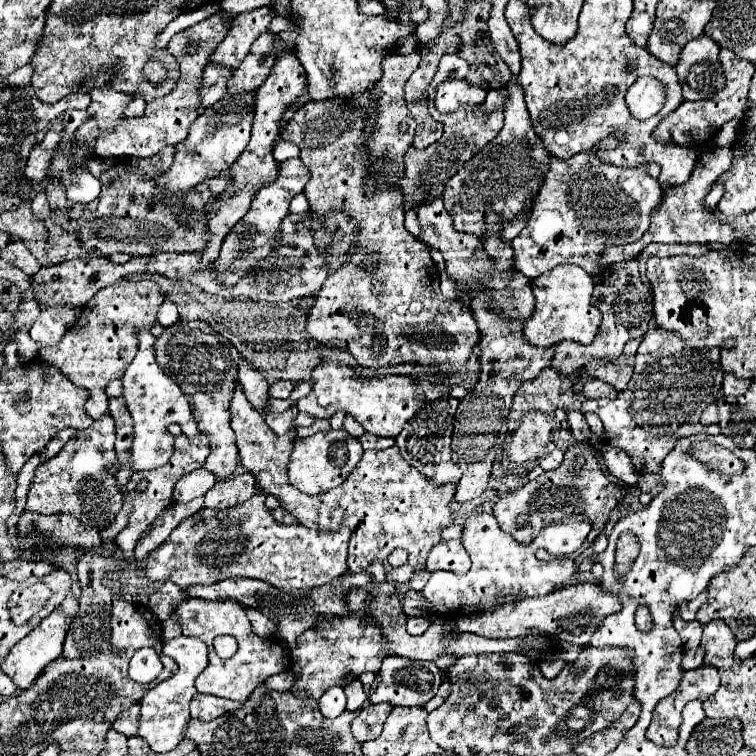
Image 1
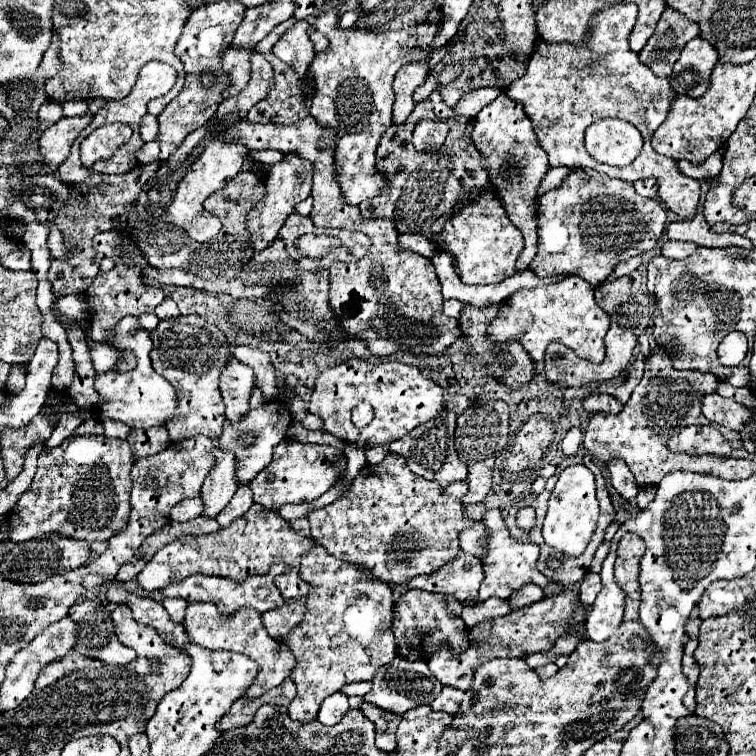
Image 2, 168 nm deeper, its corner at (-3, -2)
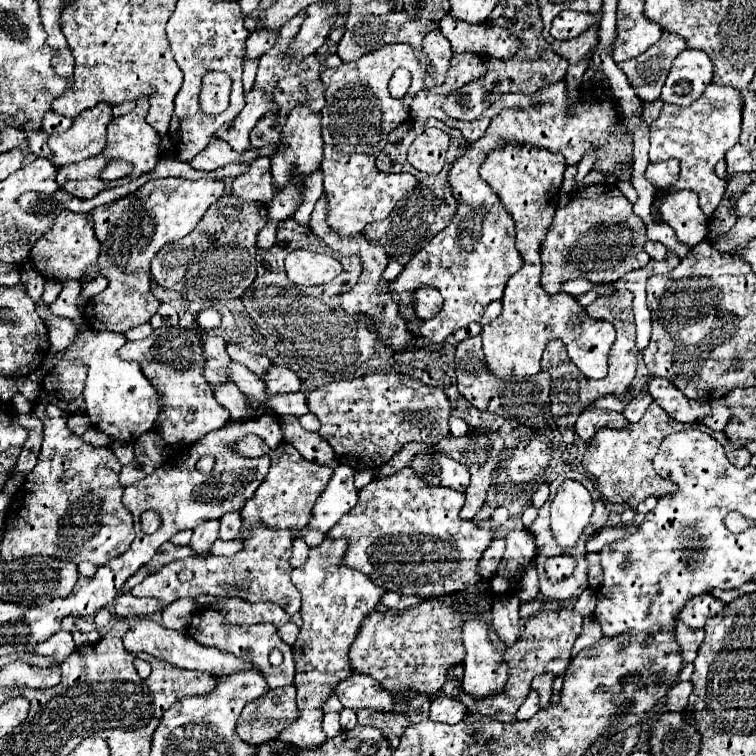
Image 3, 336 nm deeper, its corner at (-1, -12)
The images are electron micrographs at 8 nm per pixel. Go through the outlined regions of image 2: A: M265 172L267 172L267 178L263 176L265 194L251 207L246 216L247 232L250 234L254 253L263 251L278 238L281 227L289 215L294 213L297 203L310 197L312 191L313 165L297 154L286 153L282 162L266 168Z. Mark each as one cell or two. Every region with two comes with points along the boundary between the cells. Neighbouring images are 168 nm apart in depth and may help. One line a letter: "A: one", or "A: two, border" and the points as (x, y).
A: one

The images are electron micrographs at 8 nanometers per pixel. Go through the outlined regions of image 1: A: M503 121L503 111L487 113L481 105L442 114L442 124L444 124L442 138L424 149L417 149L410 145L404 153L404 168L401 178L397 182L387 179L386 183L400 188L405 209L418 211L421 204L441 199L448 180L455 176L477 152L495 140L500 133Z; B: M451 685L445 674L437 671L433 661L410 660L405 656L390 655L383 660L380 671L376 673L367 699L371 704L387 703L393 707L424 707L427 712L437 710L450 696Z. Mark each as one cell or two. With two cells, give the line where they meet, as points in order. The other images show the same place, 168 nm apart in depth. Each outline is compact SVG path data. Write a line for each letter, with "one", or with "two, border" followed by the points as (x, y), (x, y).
A: one
B: two, border (444, 677), (437, 692), (424, 706)

